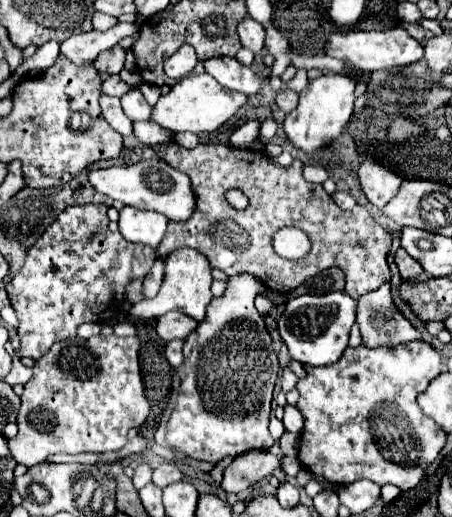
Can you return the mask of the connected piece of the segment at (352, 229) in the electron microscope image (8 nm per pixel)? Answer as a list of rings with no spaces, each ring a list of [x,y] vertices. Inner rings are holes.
[[[169,142],[153,146],[153,150],[169,166],[191,178],[197,196],[197,208],[189,220],[167,224],[167,234],[159,246],[163,258],[175,248],[189,246],[203,252],[211,266],[223,270],[227,276],[241,272],[253,274],[263,286],[283,292],[295,290],[307,278],[329,266],[339,266],[347,278],[345,292],[355,300],[391,278],[387,264],[391,234],[381,228],[363,206],[341,210],[321,184],[311,184],[303,178],[305,164],[301,160],[281,168],[273,166],[263,152],[221,144],[199,144],[193,150],[187,150],[177,142]],[[229,188],[239,188],[247,194],[247,210],[239,212],[227,204],[225,192]],[[283,226],[297,226],[311,238],[311,252],[305,258],[295,262],[275,254],[271,238]]]

